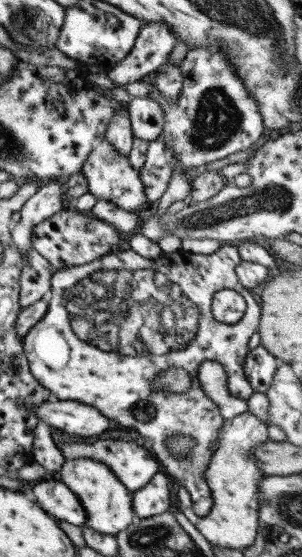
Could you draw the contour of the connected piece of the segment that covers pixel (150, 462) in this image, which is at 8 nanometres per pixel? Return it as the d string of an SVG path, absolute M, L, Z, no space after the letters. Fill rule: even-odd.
M113 438L98 439L95 442L88 440L88 443L63 441L60 451L64 460L86 458L105 465L110 473L117 477L117 481L131 493L143 488L143 485L161 471L160 465L149 452L148 446L139 445L133 441L114 440Z

